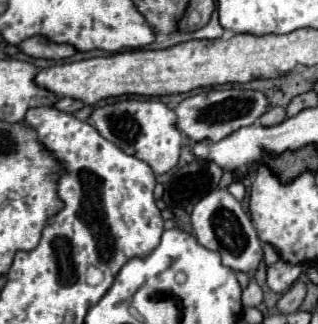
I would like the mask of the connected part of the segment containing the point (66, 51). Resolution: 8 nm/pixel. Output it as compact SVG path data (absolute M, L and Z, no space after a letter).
M29 37L19 43L19 51L23 51L29 57L41 57L41 59L65 59L75 53L71 45L57 45L47 41L45 37Z

